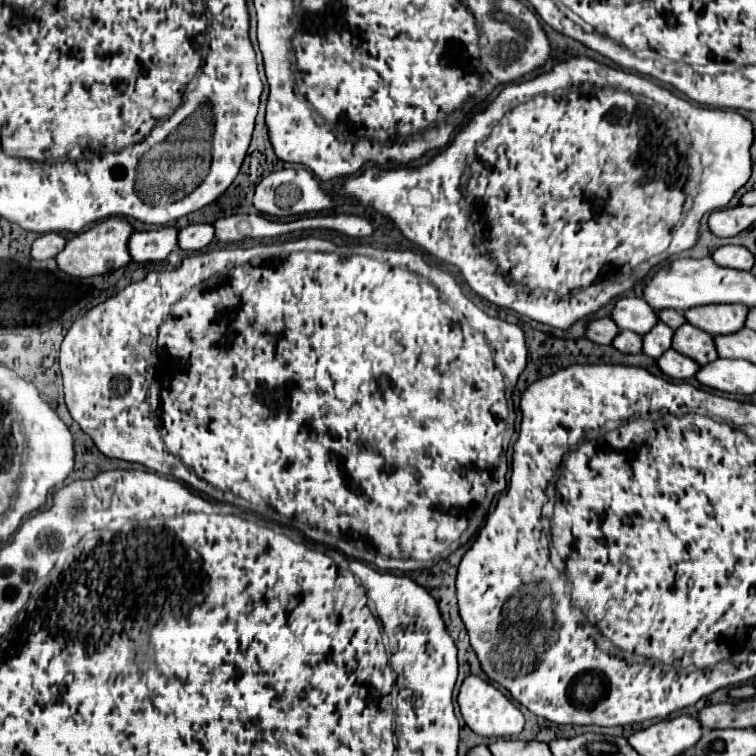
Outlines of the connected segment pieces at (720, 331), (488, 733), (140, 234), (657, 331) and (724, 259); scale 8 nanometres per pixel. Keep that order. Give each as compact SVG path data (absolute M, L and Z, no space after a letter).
M701 305L687 309L685 319L711 335L731 335L745 327L747 313L745 305Z
M469 675L461 689L459 689L459 695L457 695L457 703L461 707L461 715L467 723L467 727L481 735L481 737L503 737L503 739L509 739L509 737L517 737L523 727L525 727L525 719L523 719L523 713L491 683L475 677L475 675Z
M157 227L137 231L129 239L129 253L133 261L165 261L165 257L177 247L177 229L175 227Z
M657 323L647 335L643 335L643 353L649 357L661 357L667 349L671 349L673 343L673 329L669 329L665 323Z
M737 245L719 247L713 253L713 259L721 267L733 267L733 269L741 269L741 271L751 271L755 265L755 255L749 249L737 247Z

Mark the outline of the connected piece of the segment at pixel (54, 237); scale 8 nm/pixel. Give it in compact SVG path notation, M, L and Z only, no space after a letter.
M45 233L33 243L31 255L35 259L53 259L65 247L65 243L67 243L67 239L59 233Z

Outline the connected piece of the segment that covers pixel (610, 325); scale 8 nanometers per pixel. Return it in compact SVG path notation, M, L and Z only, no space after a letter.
M601 317L589 323L587 337L599 345L611 345L613 337L617 337L621 329L617 329L617 323L611 317Z

